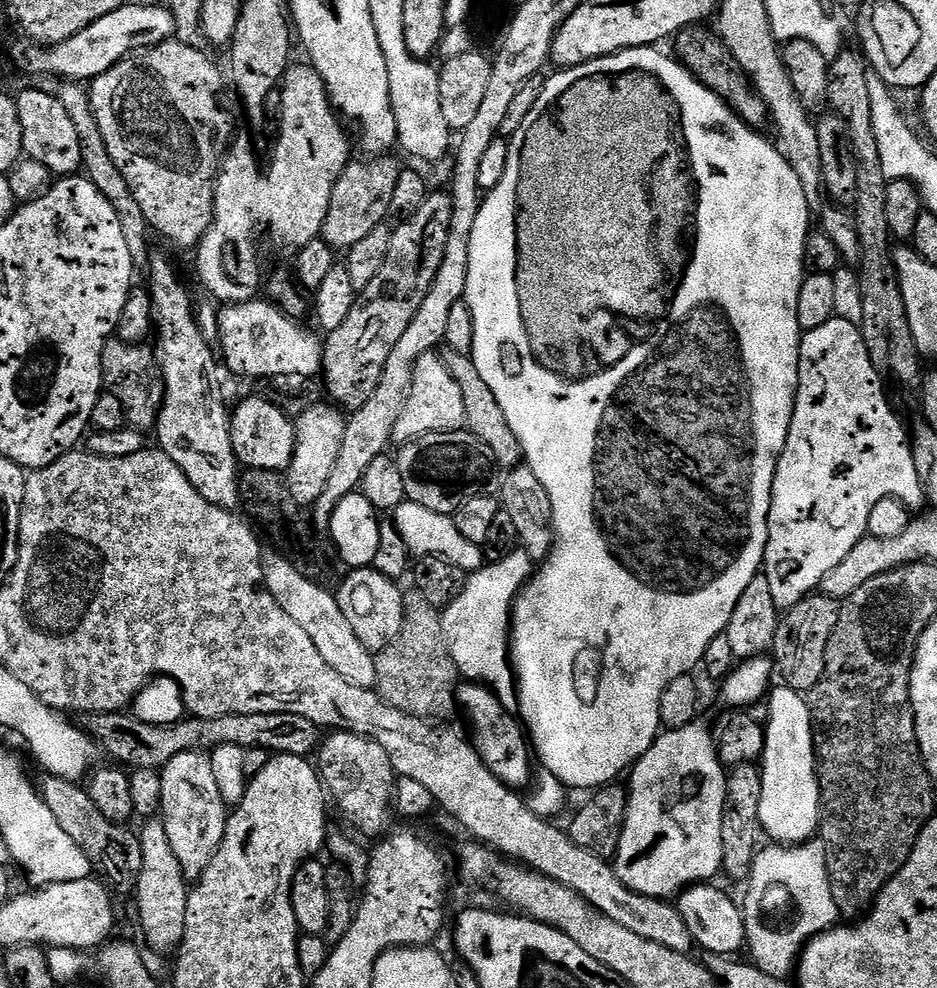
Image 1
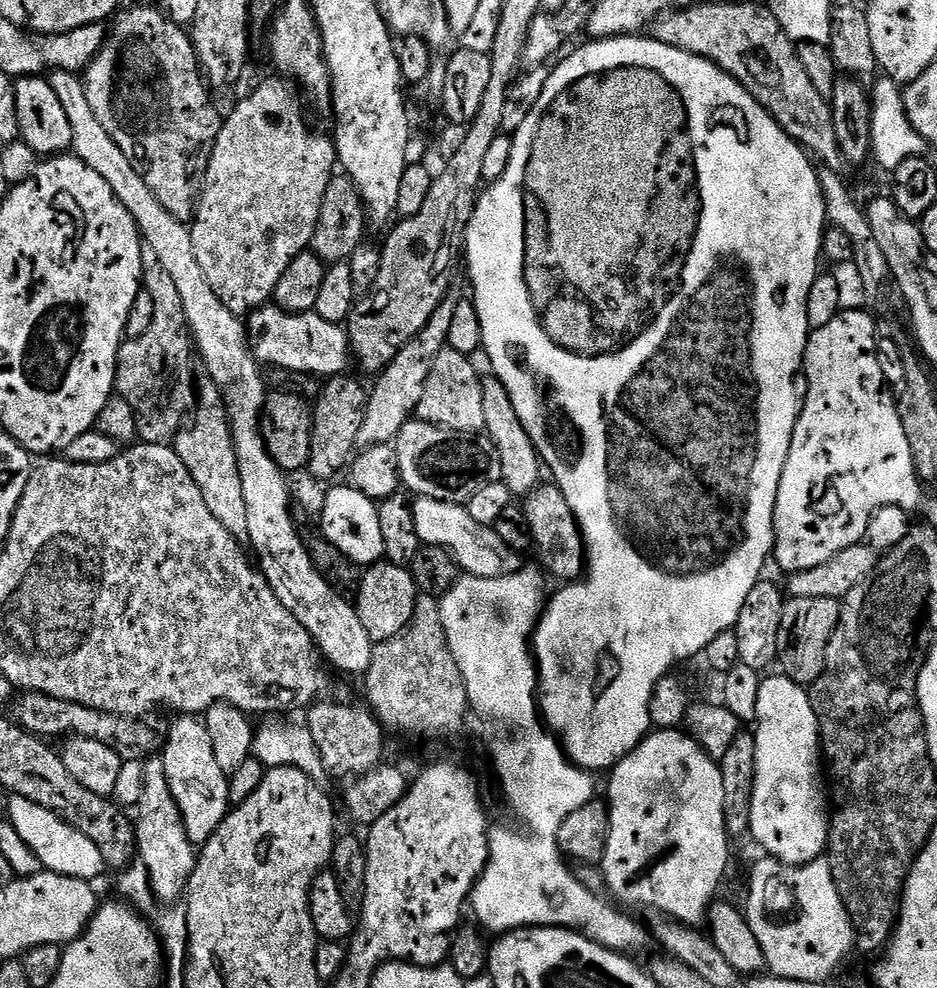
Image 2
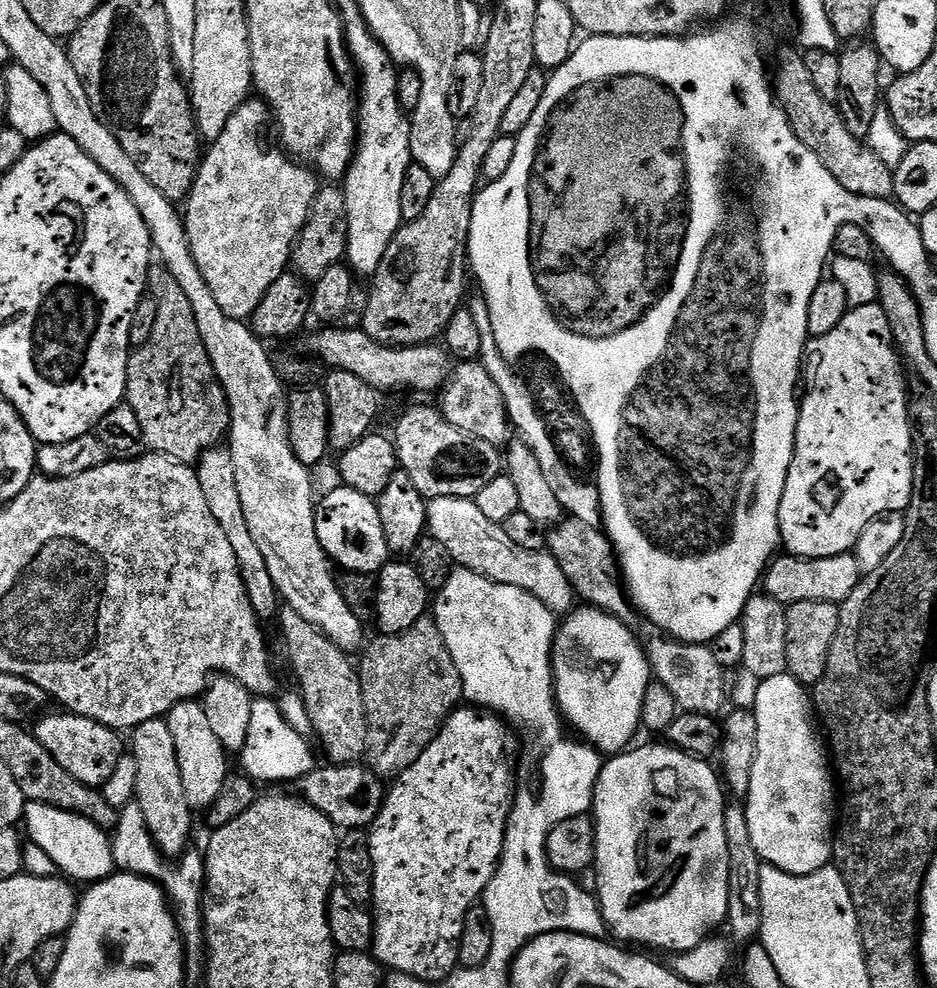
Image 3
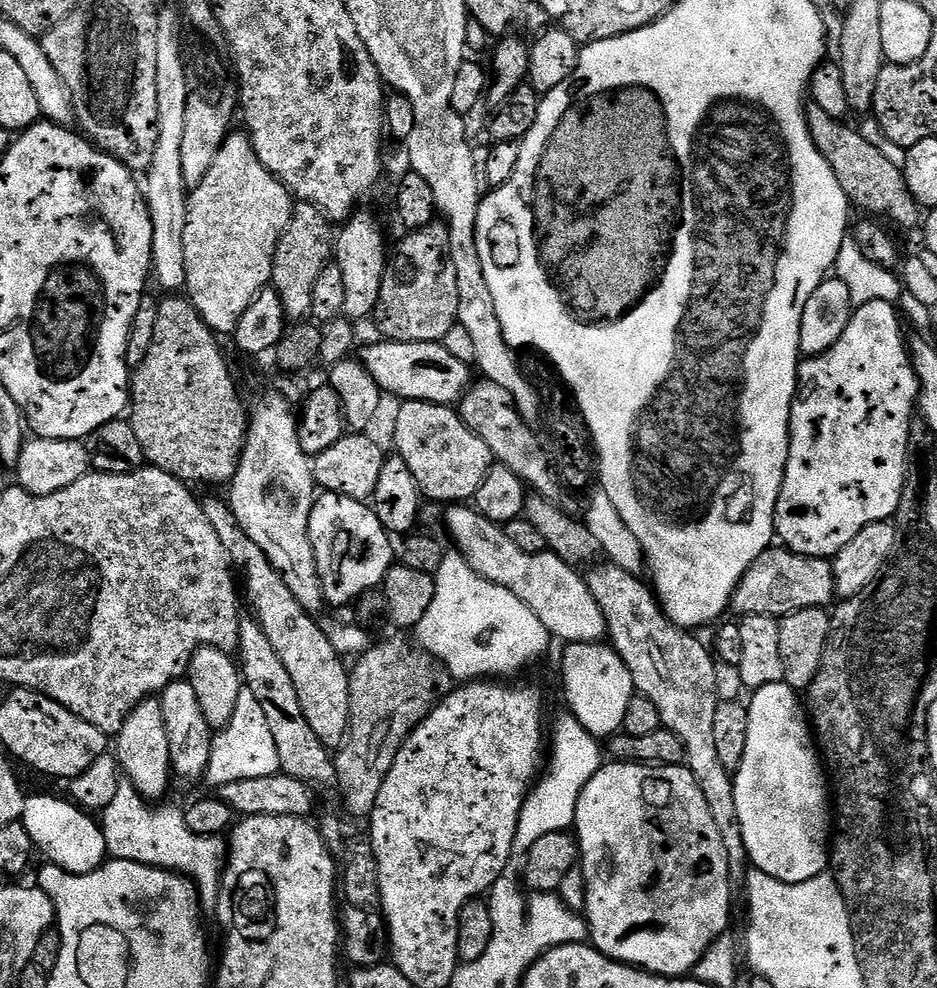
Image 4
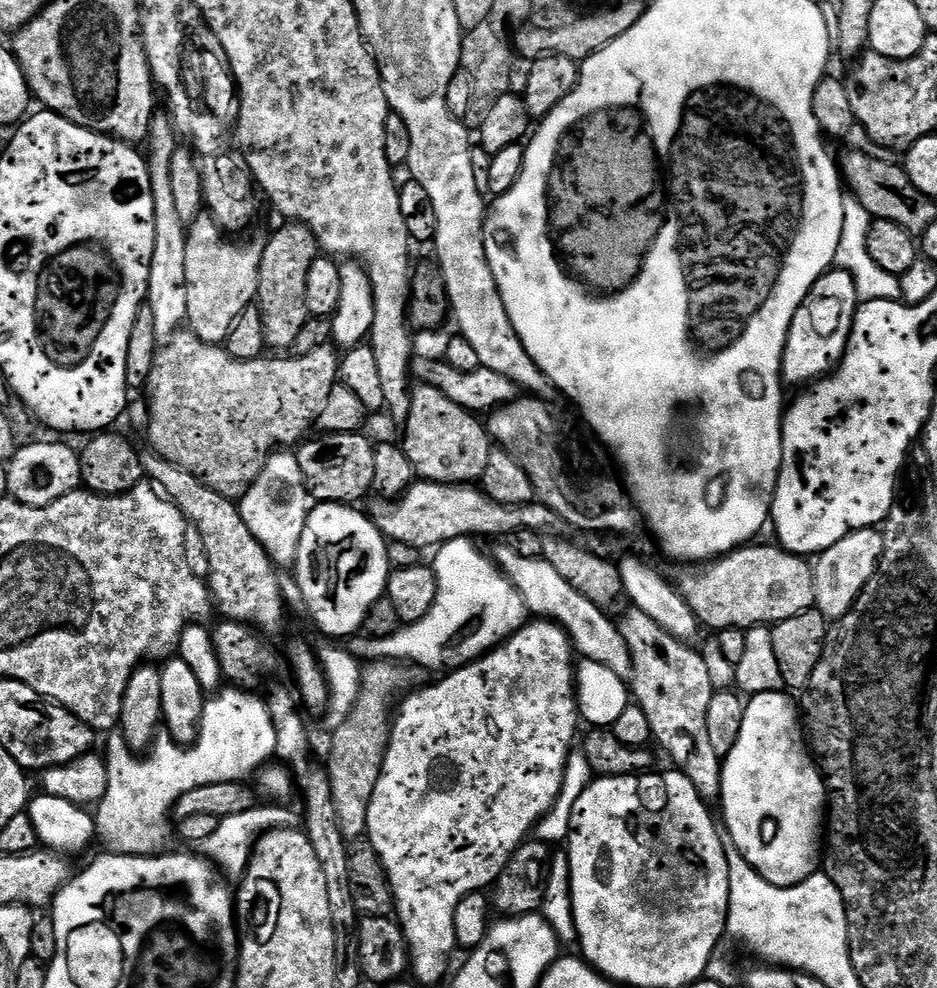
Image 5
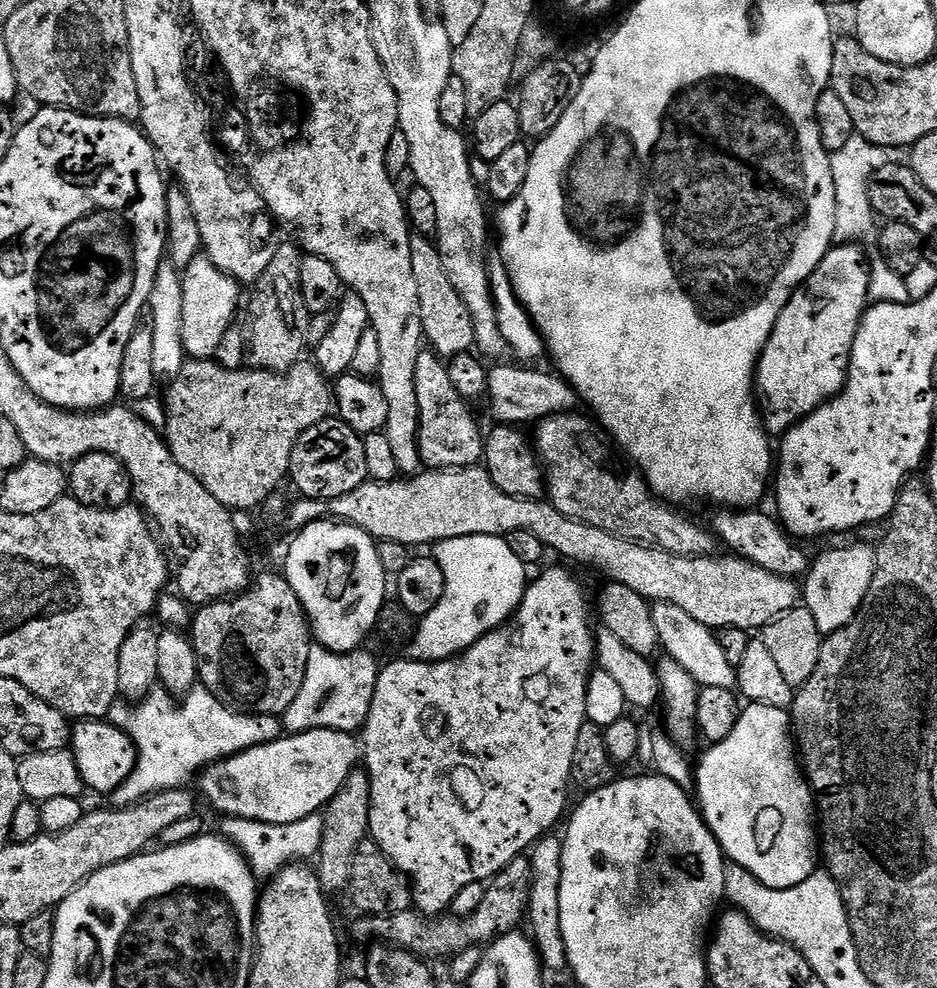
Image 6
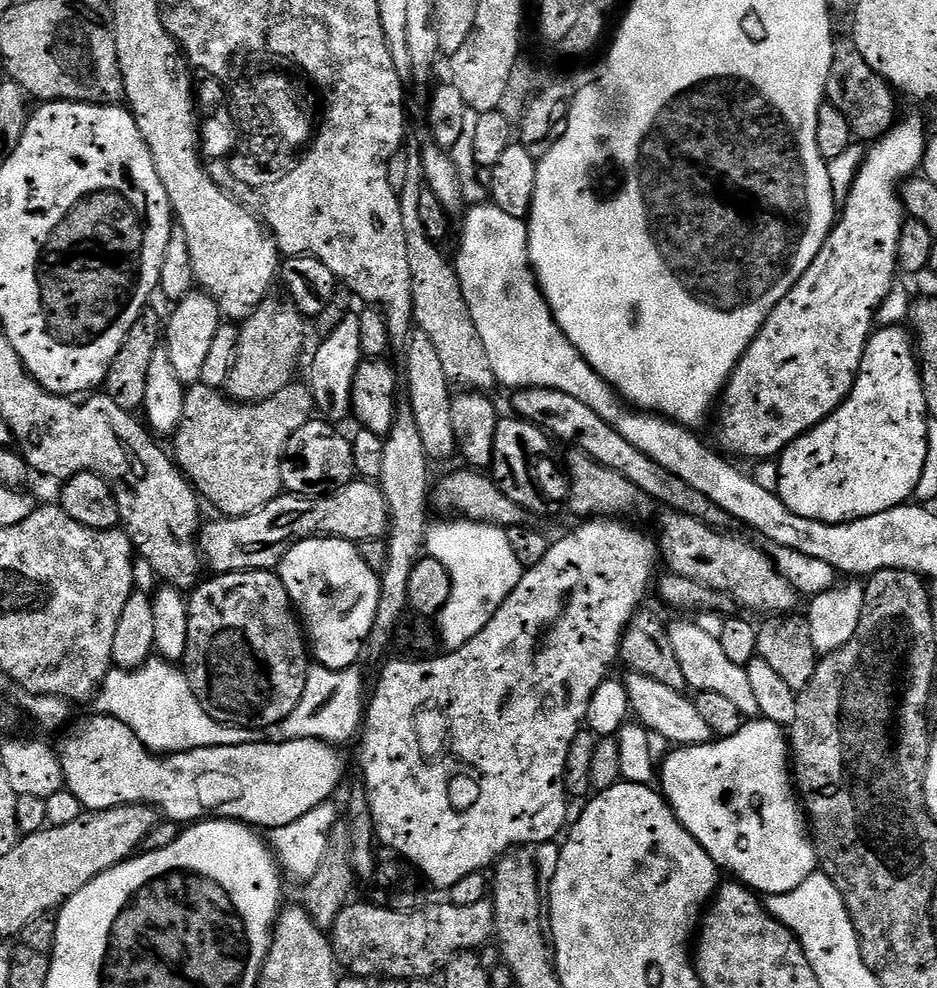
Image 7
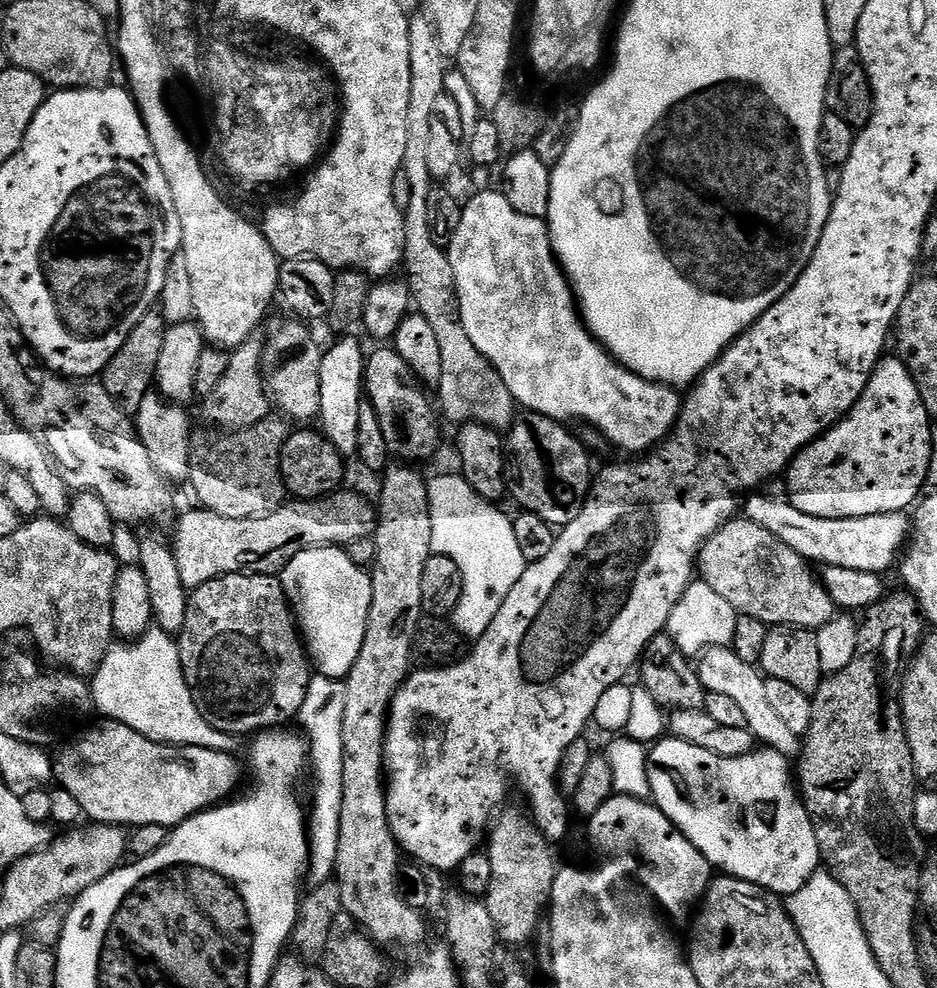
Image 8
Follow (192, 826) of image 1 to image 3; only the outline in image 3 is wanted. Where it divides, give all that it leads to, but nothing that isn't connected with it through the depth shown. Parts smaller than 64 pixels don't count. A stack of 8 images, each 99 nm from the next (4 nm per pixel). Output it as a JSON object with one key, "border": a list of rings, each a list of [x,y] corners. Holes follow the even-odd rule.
{"border":[[[199,699],[187,700],[169,710],[167,717],[170,734],[174,734],[174,750],[178,750],[178,770],[182,770],[182,787],[186,790],[186,802],[194,810],[207,810],[218,798],[230,777],[229,753],[210,730],[209,722]]]}

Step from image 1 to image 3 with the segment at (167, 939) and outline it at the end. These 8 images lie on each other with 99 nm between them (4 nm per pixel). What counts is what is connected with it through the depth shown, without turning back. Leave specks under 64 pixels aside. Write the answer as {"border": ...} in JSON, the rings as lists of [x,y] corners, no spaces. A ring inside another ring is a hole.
{"border":[[[161,718],[142,722],[142,726],[131,729],[132,748],[130,754],[137,766],[137,786],[134,803],[142,810],[142,818],[148,827],[156,849],[165,858],[176,858],[189,847],[188,835],[192,832],[194,809],[186,802],[186,790],[182,787],[182,770],[178,770],[178,750],[174,750],[174,734],[170,734],[167,719]]]}

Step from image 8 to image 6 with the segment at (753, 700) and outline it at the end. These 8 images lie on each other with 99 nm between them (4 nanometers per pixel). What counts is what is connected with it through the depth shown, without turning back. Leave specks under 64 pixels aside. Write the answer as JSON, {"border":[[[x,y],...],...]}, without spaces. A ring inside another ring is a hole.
{"border":[[[653,603],[652,618],[654,627],[658,630],[660,648],[663,655],[669,660],[678,662],[690,678],[694,678],[701,688],[710,686],[722,686],[723,688],[735,689],[736,665],[726,662],[726,654],[722,654],[722,646],[718,646],[716,632],[713,629],[702,626],[702,622],[694,622],[690,614],[678,610],[673,604]]]}

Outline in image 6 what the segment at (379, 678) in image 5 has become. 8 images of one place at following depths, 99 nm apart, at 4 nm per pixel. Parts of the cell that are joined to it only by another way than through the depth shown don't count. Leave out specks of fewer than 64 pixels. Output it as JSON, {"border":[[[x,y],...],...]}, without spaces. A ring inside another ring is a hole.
{"border":[[[355,770],[342,783],[342,788],[334,794],[333,798],[323,809],[324,829],[322,842],[318,853],[320,865],[315,865],[314,871],[323,886],[325,893],[343,893],[350,882],[350,870],[354,858],[360,852],[360,845],[369,839],[368,823],[370,822],[370,777],[367,771]]]}

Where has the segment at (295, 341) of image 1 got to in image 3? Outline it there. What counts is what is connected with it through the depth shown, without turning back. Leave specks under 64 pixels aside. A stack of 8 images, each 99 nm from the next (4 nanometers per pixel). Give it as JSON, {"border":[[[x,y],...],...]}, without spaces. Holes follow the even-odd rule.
{"border":[[[324,326],[308,340],[307,351],[315,359],[323,362],[329,369],[358,374],[366,386],[376,389],[377,393],[385,394],[391,388],[413,388],[416,392],[432,392],[443,388],[445,380],[448,379],[450,371],[450,356],[443,347],[436,348],[435,343],[418,344],[415,348],[390,348],[387,344],[379,344],[370,334],[366,334],[363,327],[344,328],[345,326]]]}

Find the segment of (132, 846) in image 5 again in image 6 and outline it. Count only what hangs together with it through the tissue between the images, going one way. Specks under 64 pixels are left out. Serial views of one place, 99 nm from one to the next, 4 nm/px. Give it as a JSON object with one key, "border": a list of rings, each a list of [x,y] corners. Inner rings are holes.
{"border":[[[157,686],[135,706],[128,702],[113,704],[107,719],[123,728],[136,748],[135,770],[110,796],[111,803],[117,808],[126,808],[153,792],[183,788],[192,775],[202,773],[208,765],[271,740],[279,740],[282,735],[281,721],[277,717],[235,712],[218,702],[218,698],[203,686],[191,688],[179,703],[172,693]]]}

